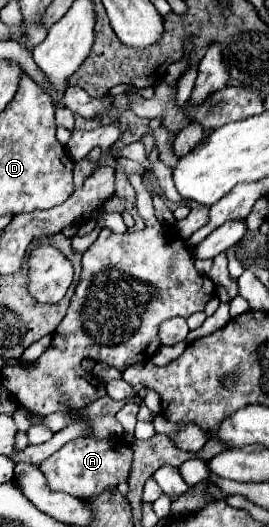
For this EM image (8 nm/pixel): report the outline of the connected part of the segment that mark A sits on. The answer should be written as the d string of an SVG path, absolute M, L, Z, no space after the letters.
M71 440L57 454L45 460L39 470L45 474L51 490L61 490L75 498L89 498L107 488L115 488L121 480L127 480L131 460L133 450L125 440Z

